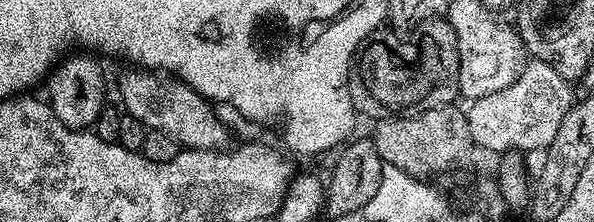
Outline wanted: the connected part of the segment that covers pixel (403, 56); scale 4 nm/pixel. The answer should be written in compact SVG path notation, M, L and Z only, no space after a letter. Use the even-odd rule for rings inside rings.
M446 19L427 21L420 25L418 31L405 33L391 27L381 27L360 44L356 56L352 58L352 67L348 71L350 99L357 114L364 116L365 113L371 119L413 117L434 107L453 104L460 97L459 70L458 39L454 35L454 27L450 27Z

